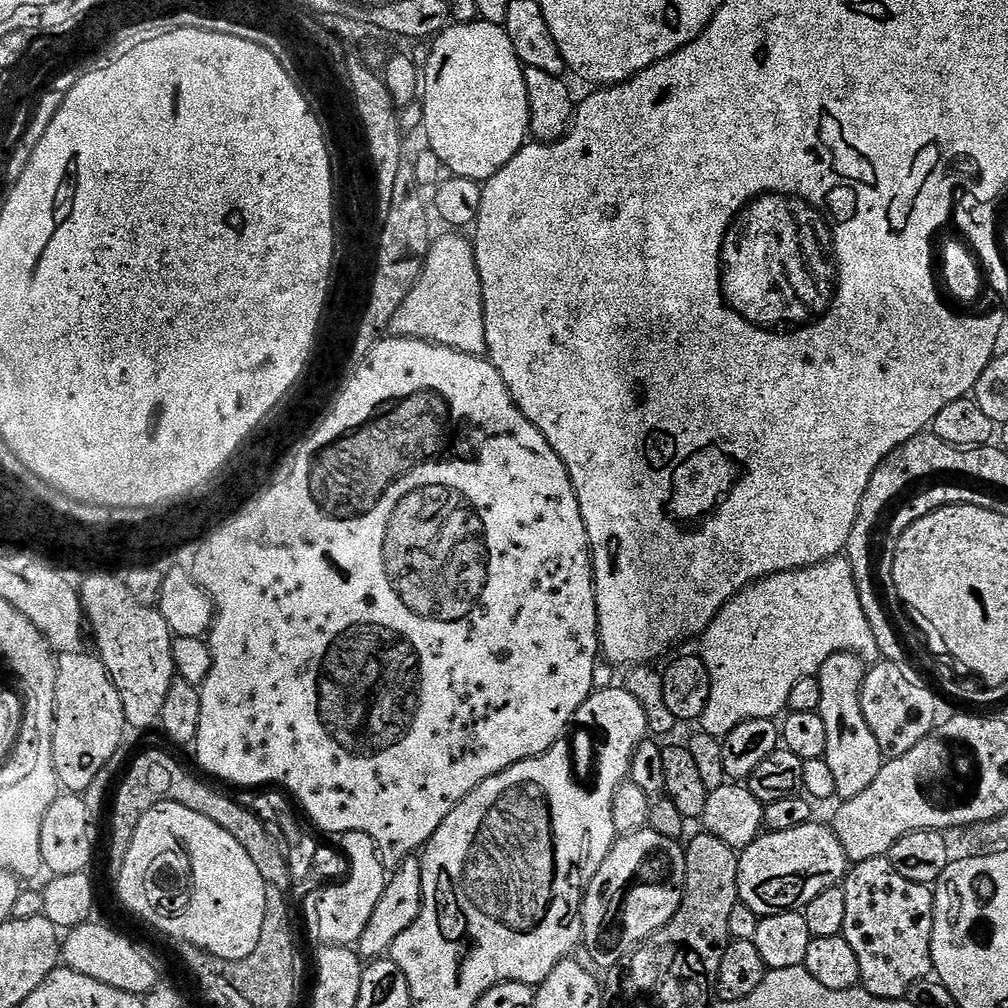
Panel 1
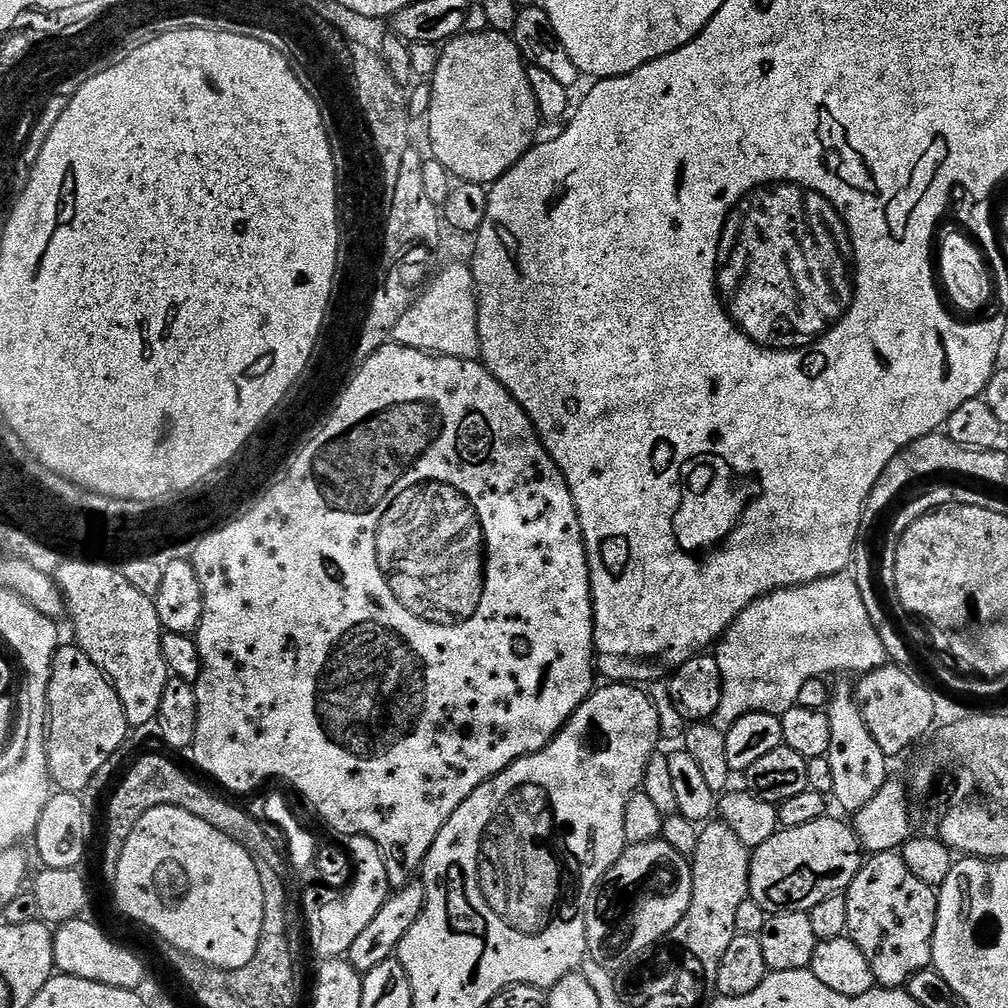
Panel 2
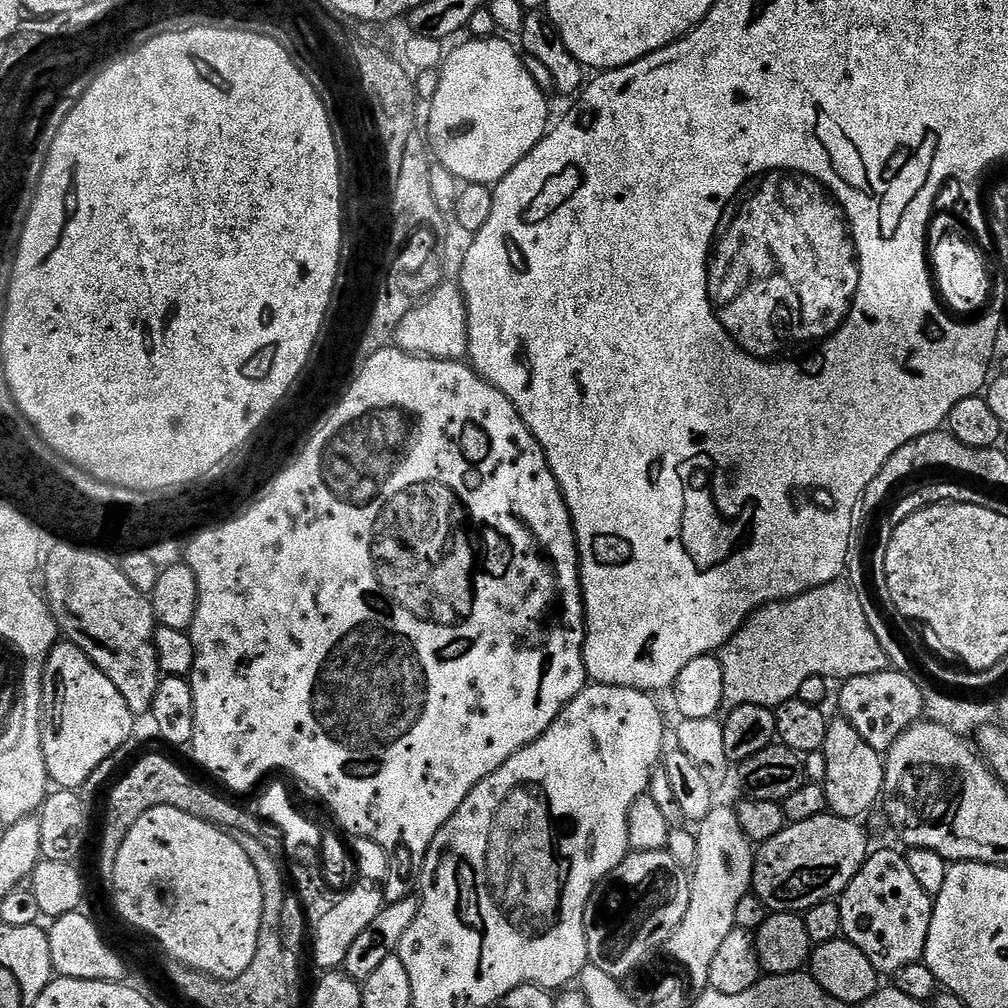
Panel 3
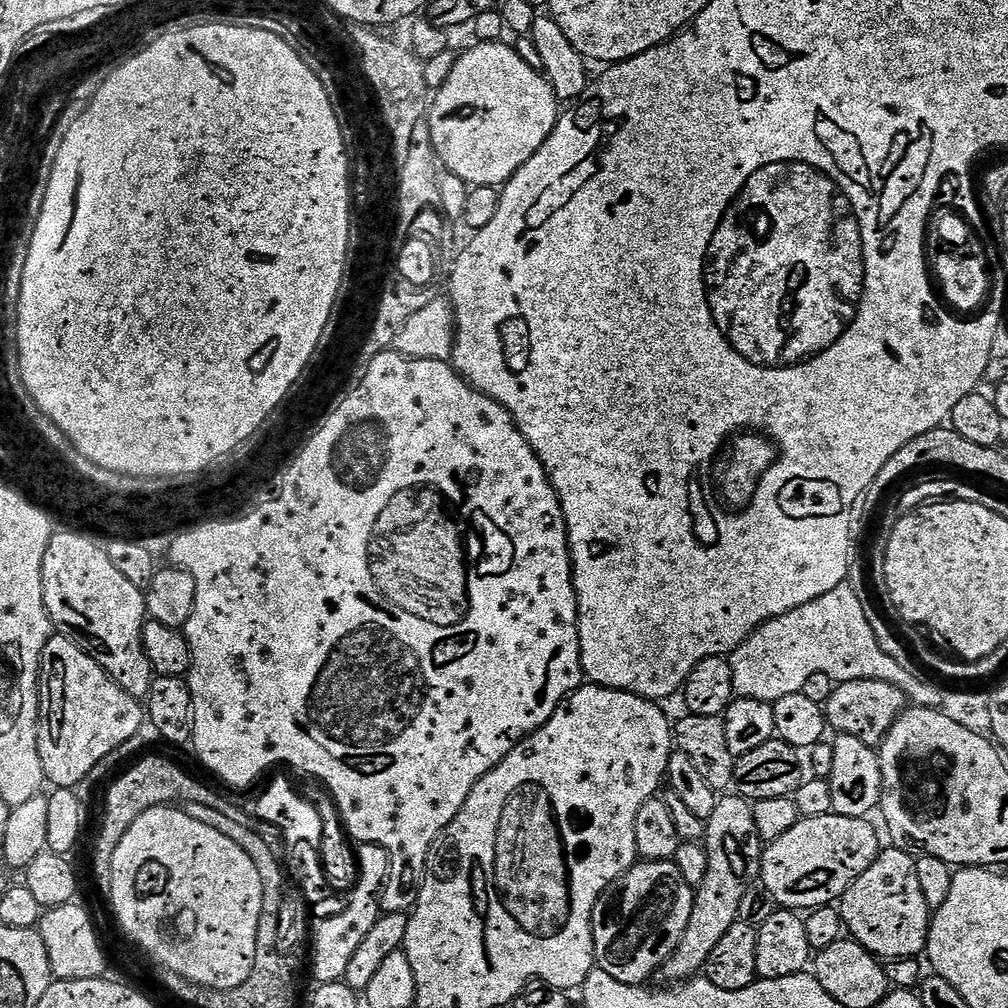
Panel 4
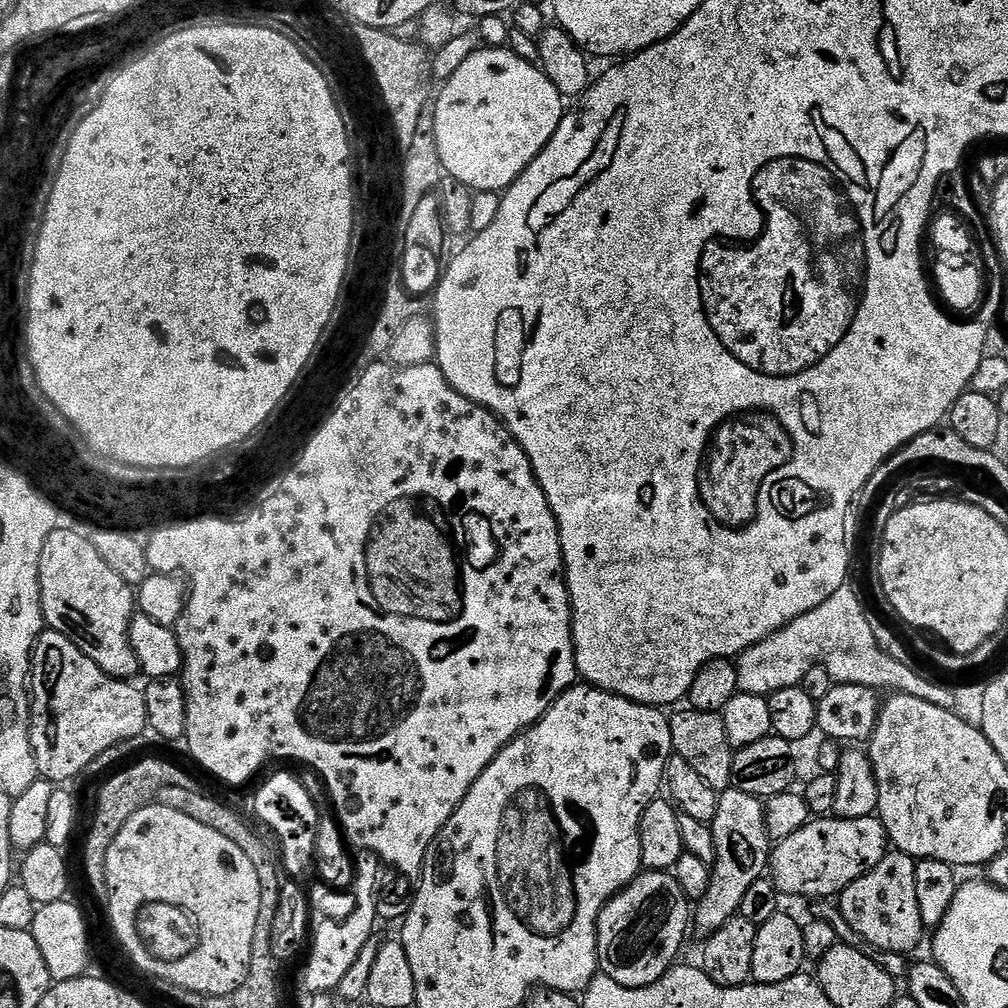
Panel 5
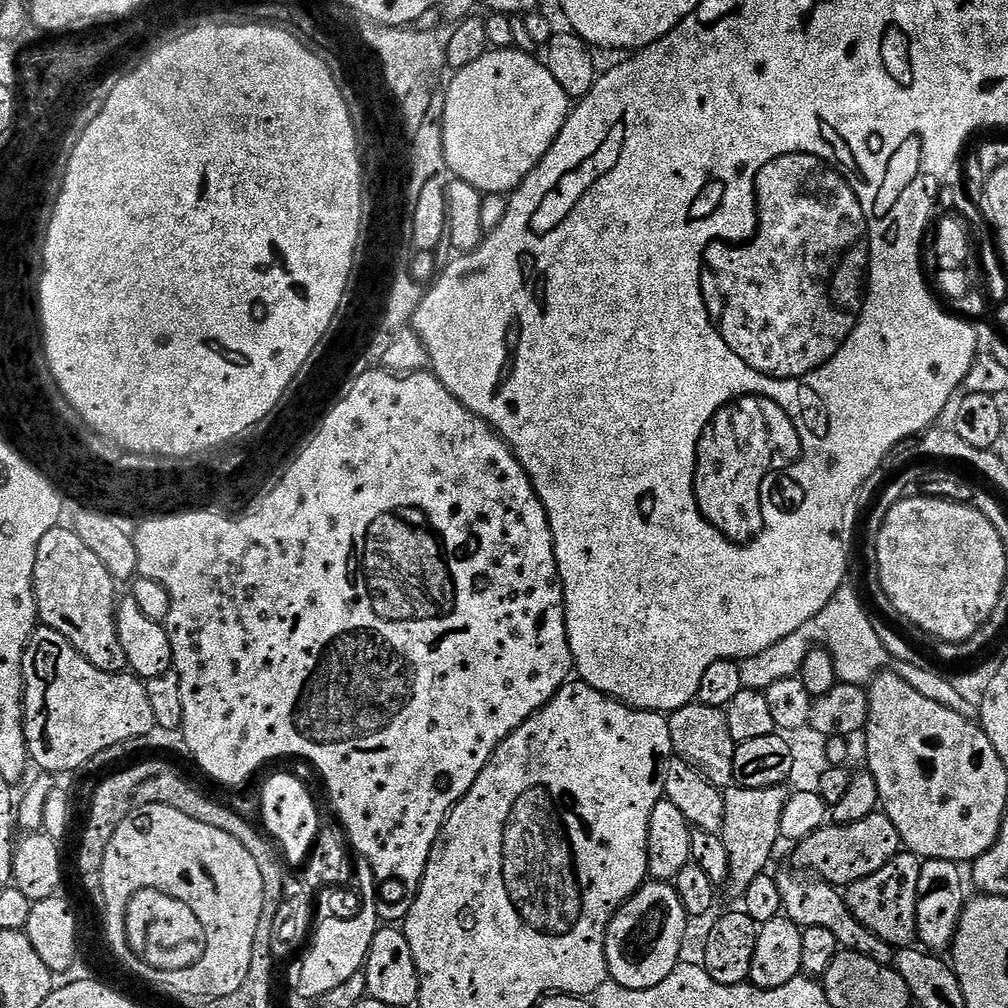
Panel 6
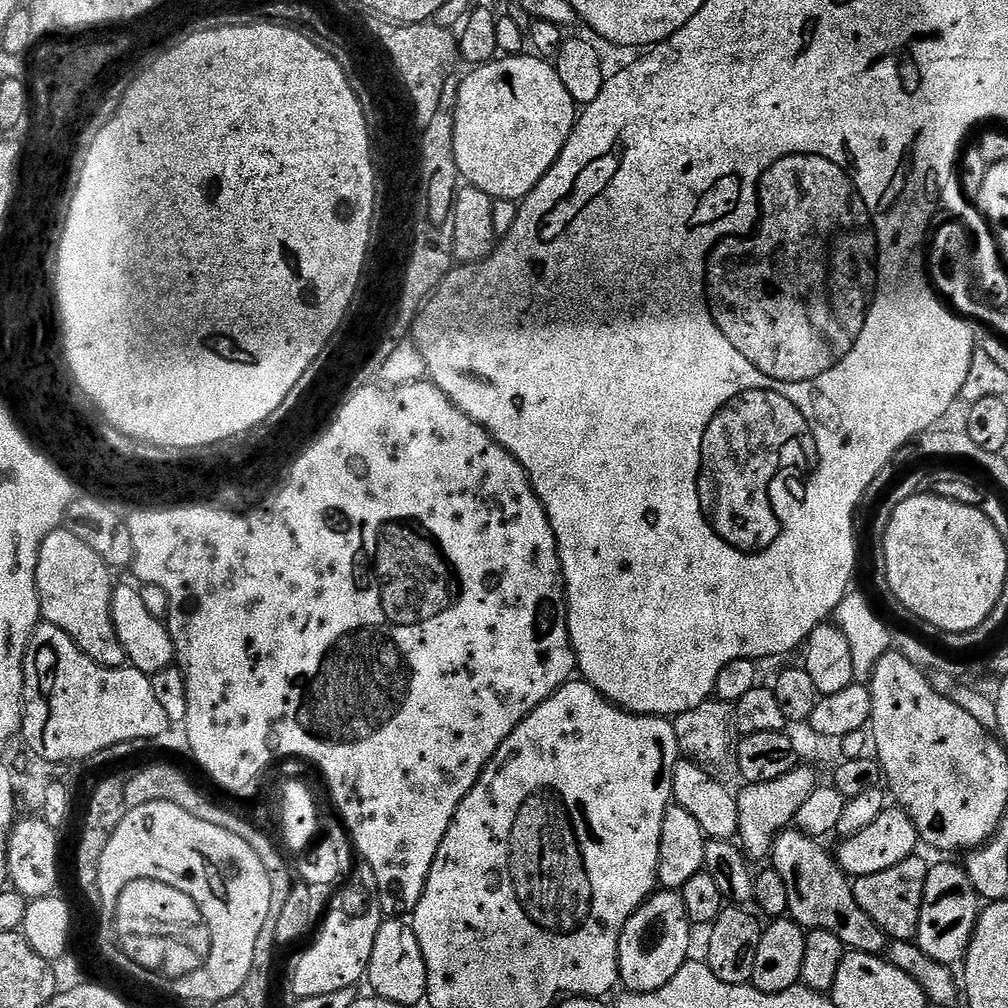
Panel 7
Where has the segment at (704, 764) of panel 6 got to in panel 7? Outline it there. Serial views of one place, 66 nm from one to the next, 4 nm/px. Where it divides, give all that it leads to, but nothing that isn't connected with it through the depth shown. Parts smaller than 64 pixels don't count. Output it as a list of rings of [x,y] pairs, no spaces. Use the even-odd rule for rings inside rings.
[[[711,699],[699,704],[694,710],[684,711],[673,719],[673,724],[680,753],[685,759],[694,761],[719,784],[730,786],[739,779],[737,750],[740,735],[736,731],[735,707],[729,701]]]

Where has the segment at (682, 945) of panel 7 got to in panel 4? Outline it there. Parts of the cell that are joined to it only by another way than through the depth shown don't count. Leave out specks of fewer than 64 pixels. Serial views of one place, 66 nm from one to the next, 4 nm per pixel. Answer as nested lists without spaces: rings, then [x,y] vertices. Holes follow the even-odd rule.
[[[646,860],[633,864],[625,876],[620,876],[608,885],[594,906],[592,933],[596,967],[606,970],[610,978],[623,984],[640,986],[648,982],[659,968],[661,971],[667,965],[669,958],[675,954],[676,947],[682,942],[695,901],[693,888],[688,885],[686,878],[682,878],[682,870],[678,870],[673,861]]]

